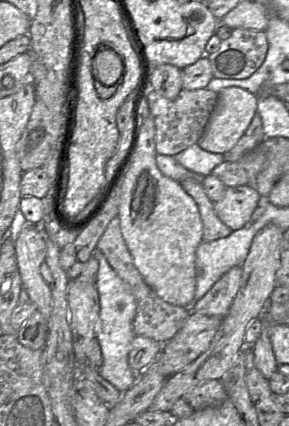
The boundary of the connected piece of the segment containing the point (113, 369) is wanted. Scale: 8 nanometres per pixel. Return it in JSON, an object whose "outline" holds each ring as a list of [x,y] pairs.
{"outline":[[[97,248],[92,256],[99,261],[95,279],[100,304],[99,316],[95,323],[95,337],[99,342],[103,358],[99,374],[117,390],[125,393],[138,379],[138,374],[128,363],[131,342],[136,336],[133,331],[136,303],[127,285],[110,266],[105,256]]]}

